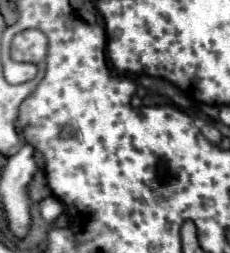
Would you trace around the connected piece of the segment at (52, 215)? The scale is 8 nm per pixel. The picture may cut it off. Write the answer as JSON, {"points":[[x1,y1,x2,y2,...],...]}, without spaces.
{"points":[[54,196,44,198,44,200,40,202,40,214,42,214,42,218,44,218,48,224,52,224,52,222,62,214,62,204,60,204]]}

